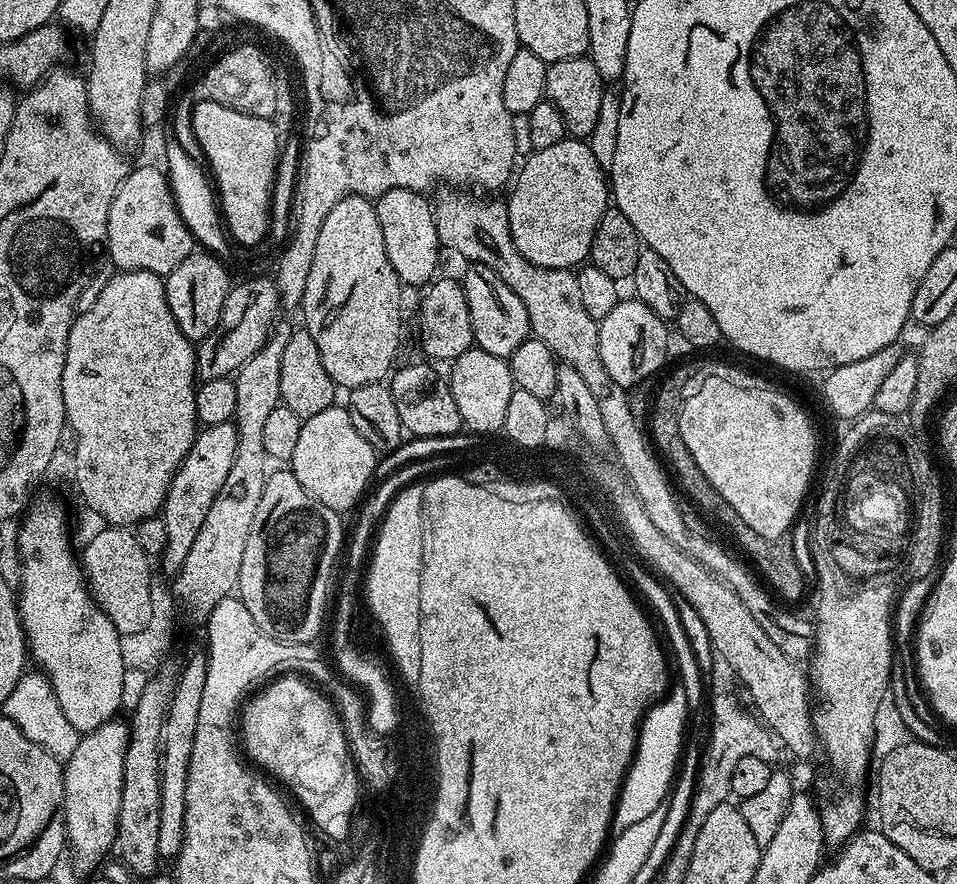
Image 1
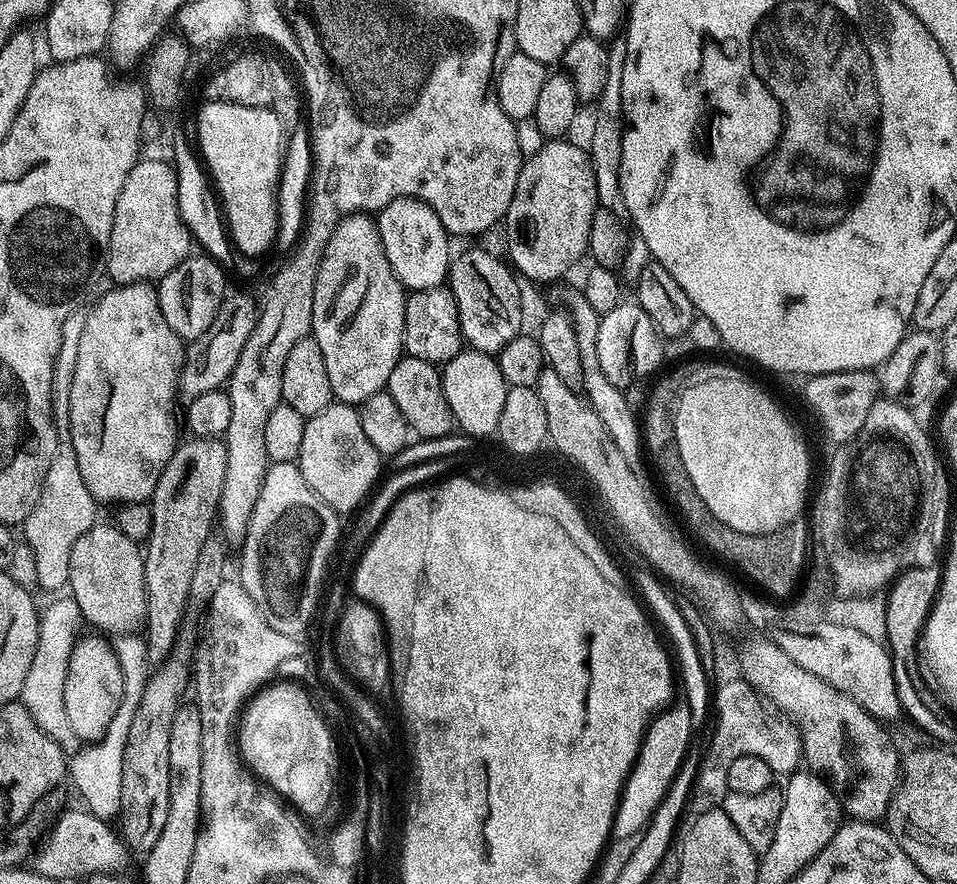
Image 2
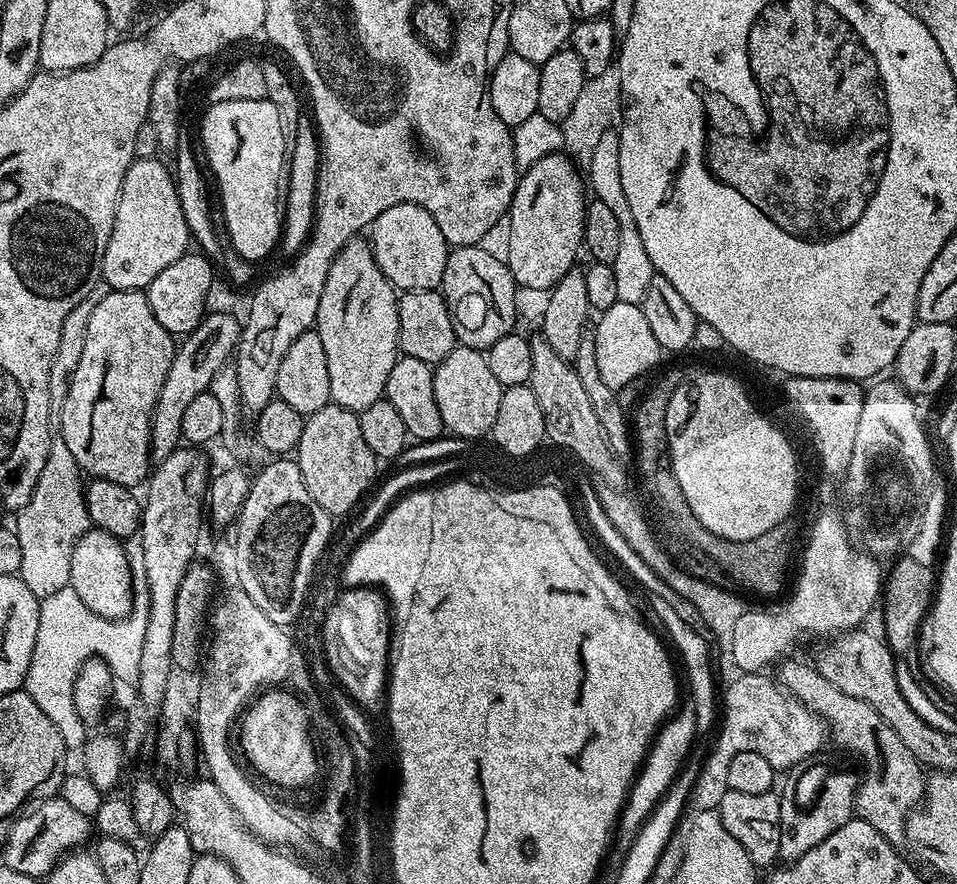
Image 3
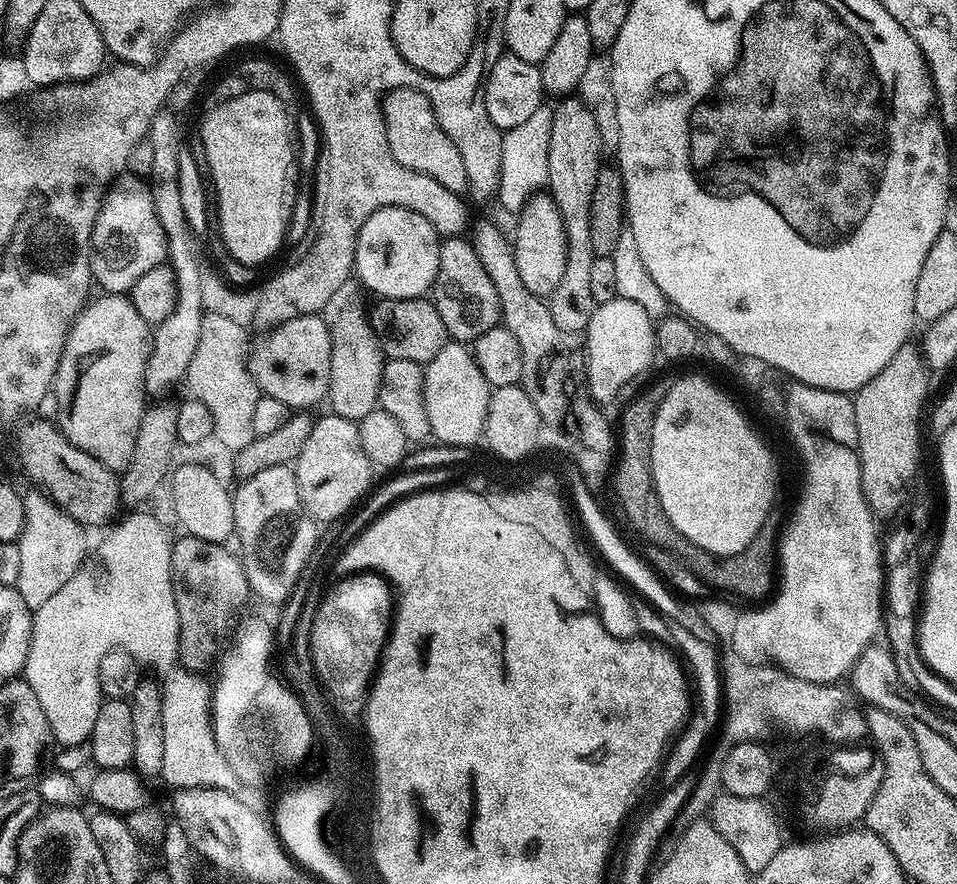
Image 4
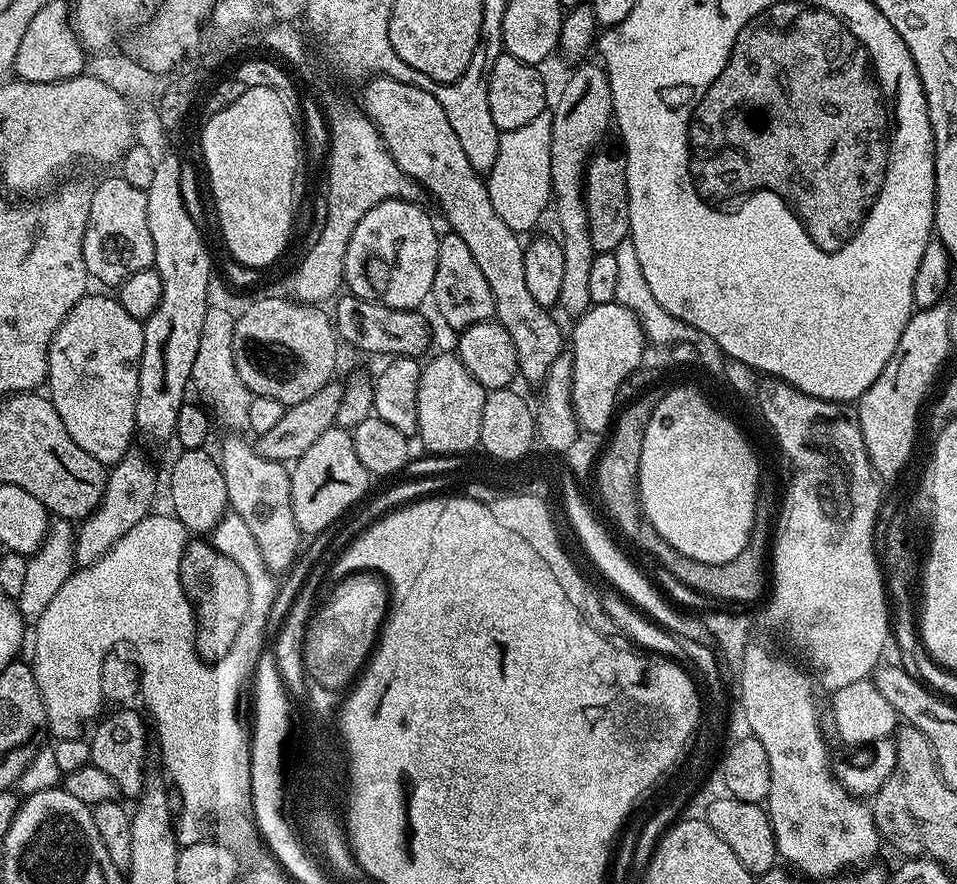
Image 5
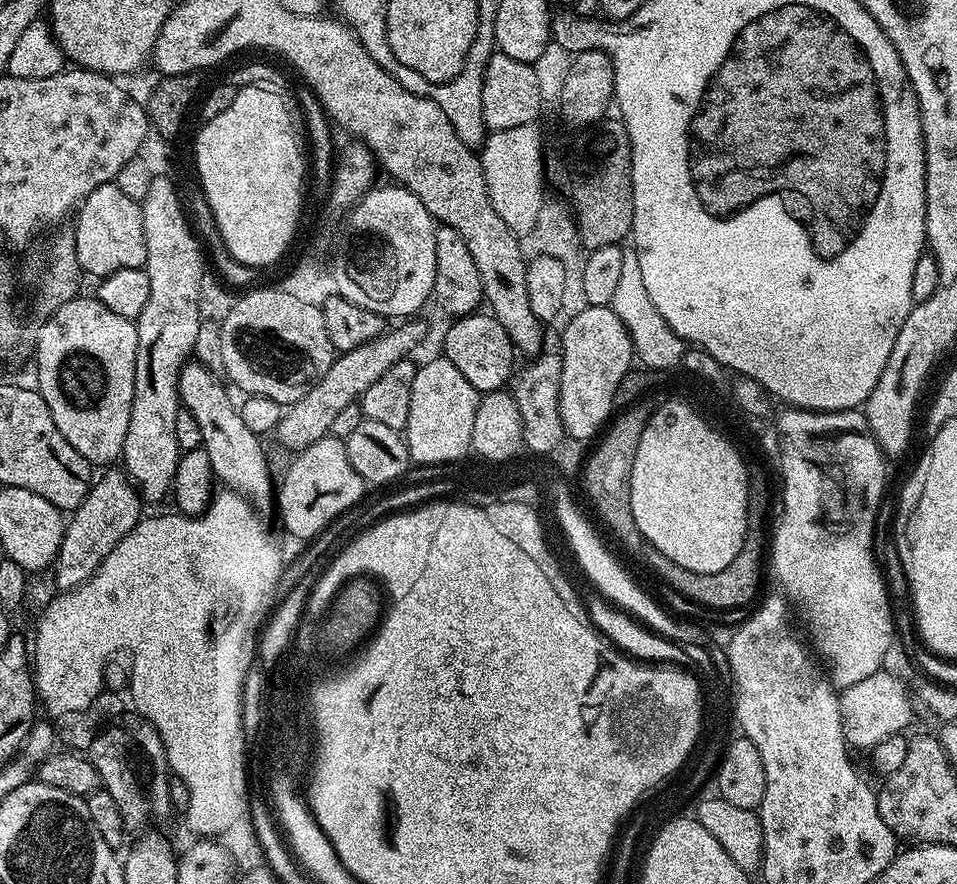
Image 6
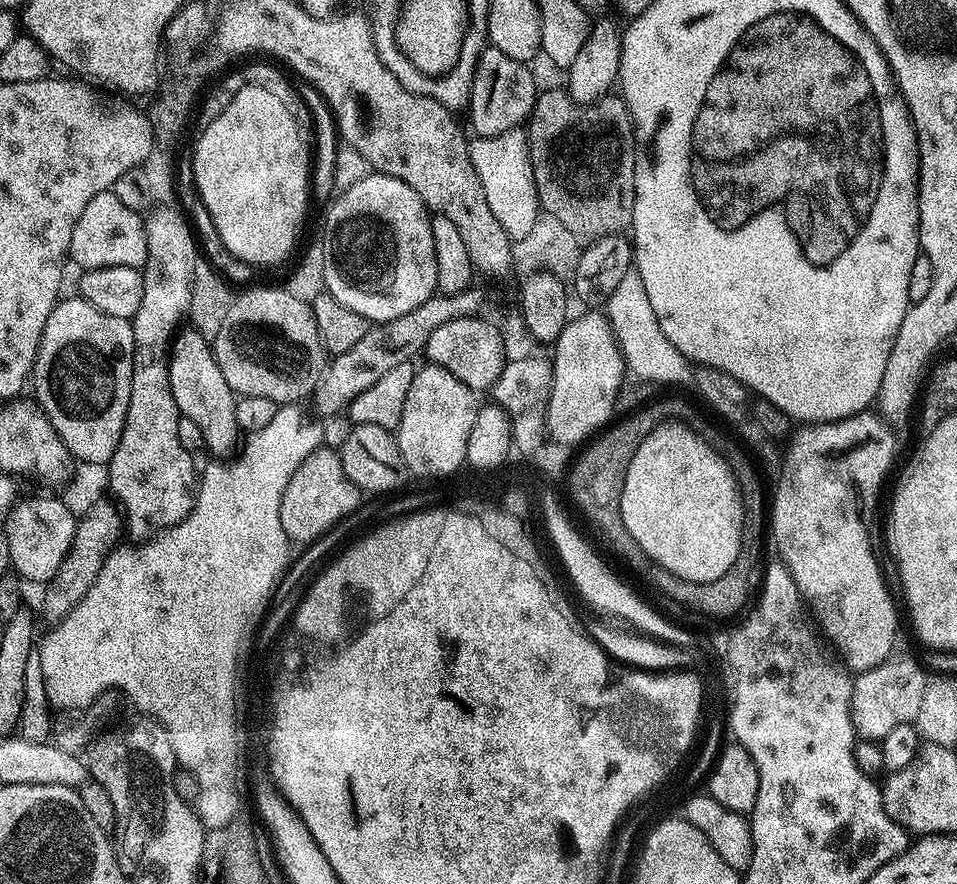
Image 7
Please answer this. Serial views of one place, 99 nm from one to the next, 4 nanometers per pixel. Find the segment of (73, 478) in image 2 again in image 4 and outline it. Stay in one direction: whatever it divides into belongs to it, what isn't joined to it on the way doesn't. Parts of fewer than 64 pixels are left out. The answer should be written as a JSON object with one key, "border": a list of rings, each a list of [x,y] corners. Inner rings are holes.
{"border":[[[40,492],[24,496],[24,525],[18,541],[22,558],[18,582],[14,585],[18,594],[22,594],[22,602],[33,610],[43,606],[65,582],[70,582],[70,578],[81,571],[83,564],[80,563],[88,548],[88,540],[84,537],[85,525],[66,514],[66,510],[60,508],[51,496]]]}

